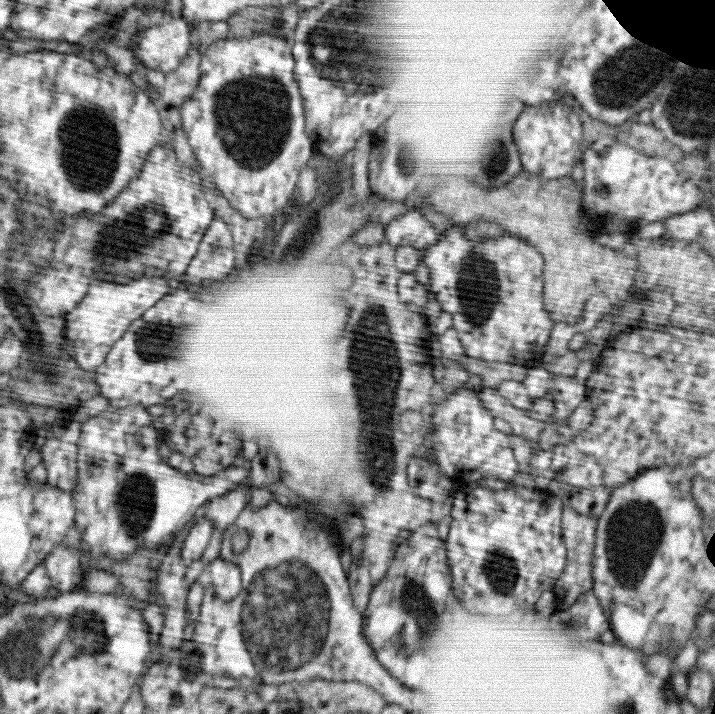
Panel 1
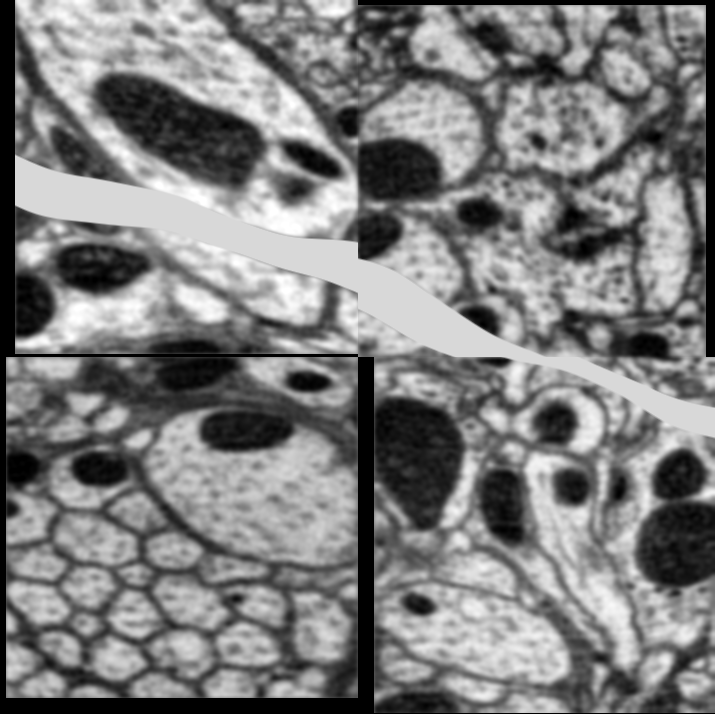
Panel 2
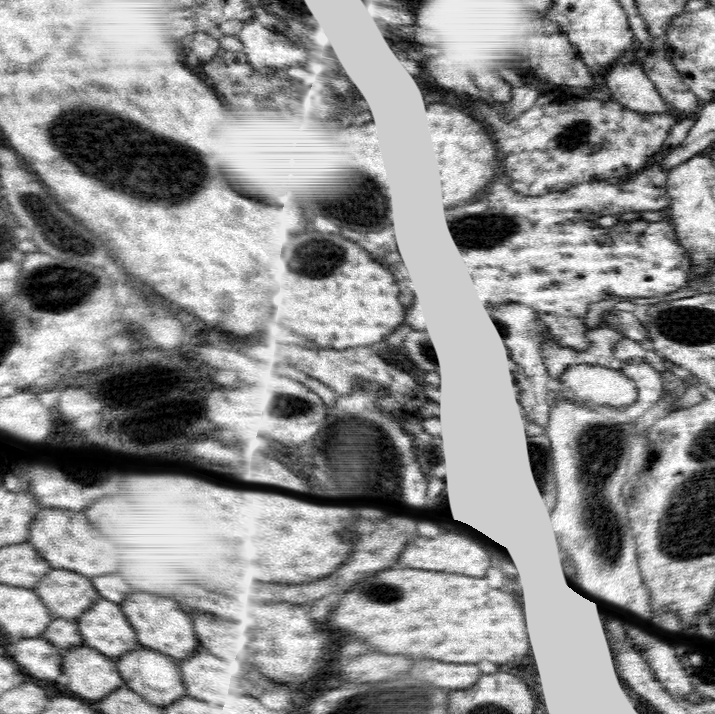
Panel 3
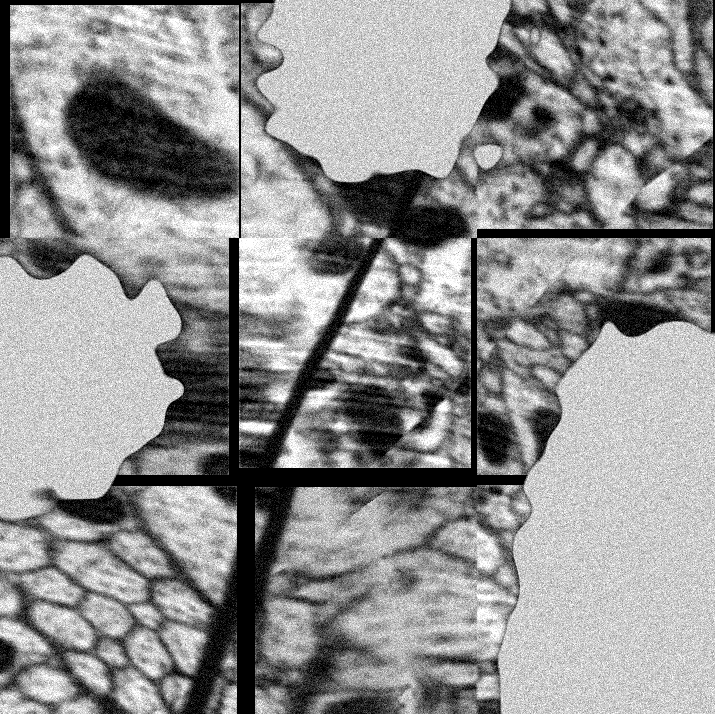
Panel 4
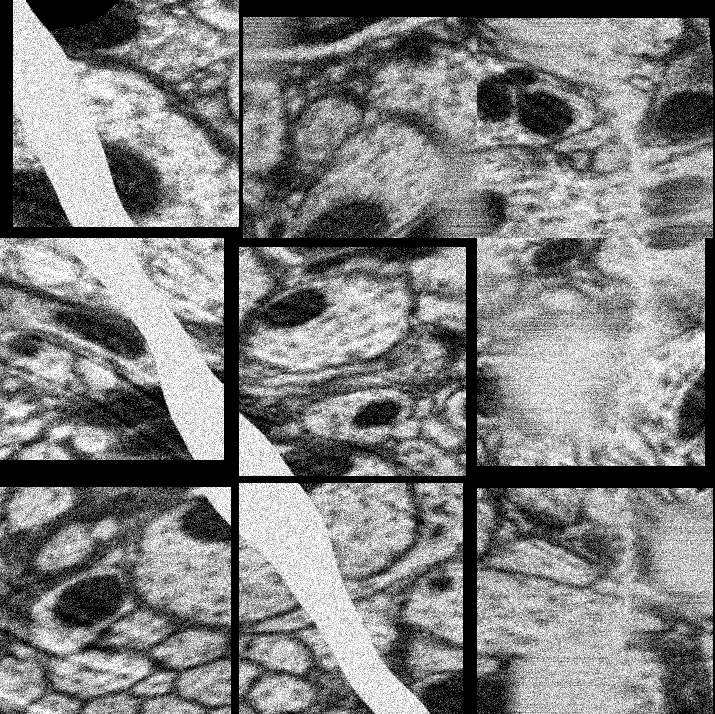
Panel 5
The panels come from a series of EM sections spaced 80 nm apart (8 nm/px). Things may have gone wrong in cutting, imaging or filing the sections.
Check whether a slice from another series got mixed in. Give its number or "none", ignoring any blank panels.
1

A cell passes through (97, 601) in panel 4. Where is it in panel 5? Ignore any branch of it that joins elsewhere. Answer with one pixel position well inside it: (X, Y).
(114, 712)

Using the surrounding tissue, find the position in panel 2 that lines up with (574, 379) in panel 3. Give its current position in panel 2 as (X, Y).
(551, 410)

